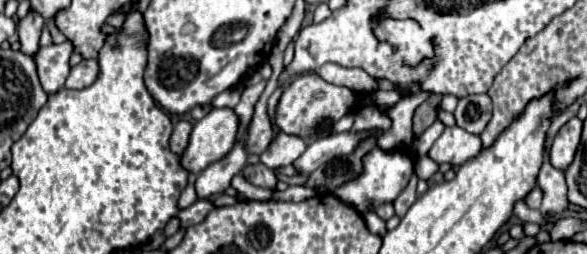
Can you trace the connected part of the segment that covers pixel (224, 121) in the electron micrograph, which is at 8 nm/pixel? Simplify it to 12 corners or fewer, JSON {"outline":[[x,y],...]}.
{"outline":[[214,108],[196,122],[182,154],[188,172],[202,172],[234,146],[240,120]]}

